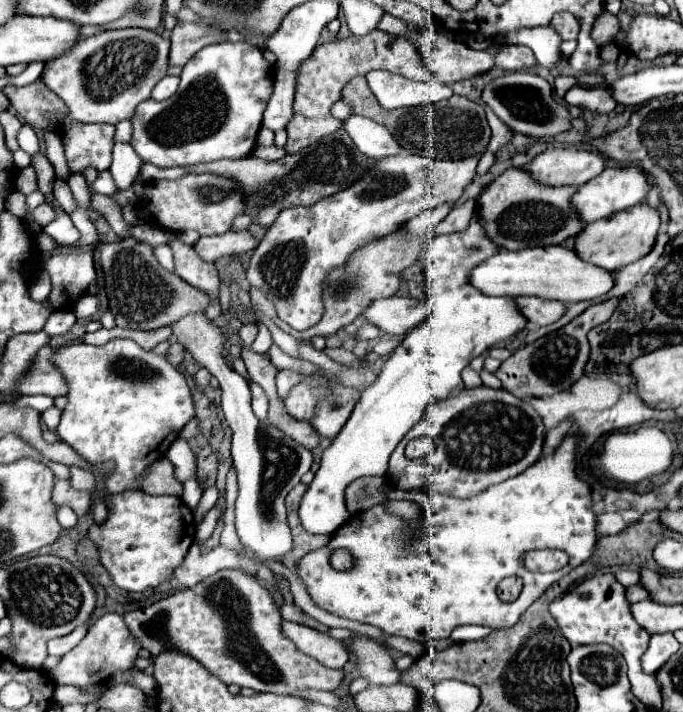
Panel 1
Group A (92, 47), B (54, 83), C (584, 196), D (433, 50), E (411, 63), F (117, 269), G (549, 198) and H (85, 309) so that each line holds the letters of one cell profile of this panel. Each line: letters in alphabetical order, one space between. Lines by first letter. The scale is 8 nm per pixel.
A B
C
D
E
F
G
H

